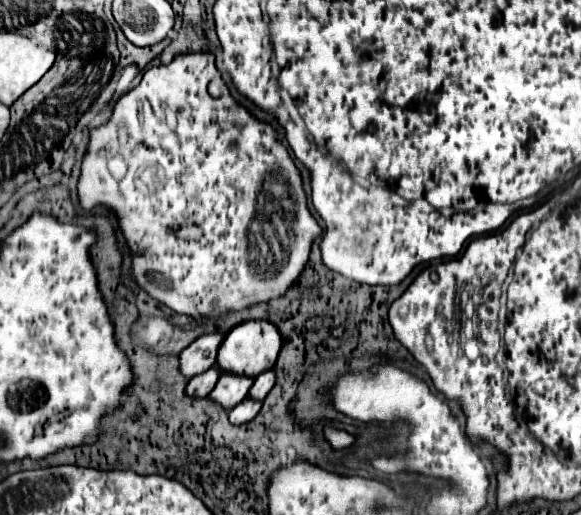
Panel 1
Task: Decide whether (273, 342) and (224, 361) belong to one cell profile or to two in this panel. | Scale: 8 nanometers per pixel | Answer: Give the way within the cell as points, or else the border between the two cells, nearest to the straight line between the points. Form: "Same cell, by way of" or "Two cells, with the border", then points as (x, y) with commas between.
Same cell, by way of (268, 342)

